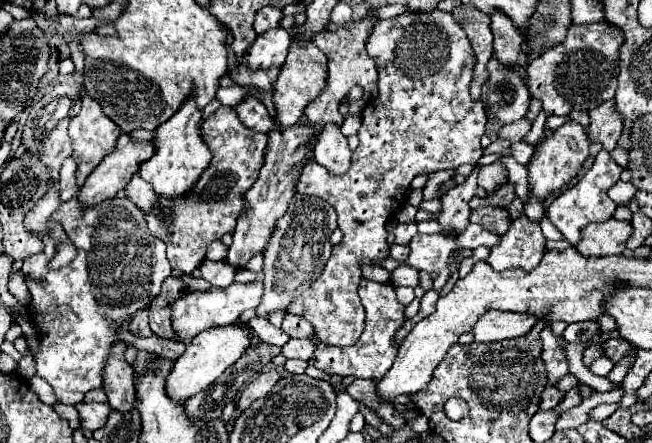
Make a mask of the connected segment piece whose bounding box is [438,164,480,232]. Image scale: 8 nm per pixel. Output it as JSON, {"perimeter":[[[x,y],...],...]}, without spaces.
{"perimeter":[[[480,164],[474,166],[474,170],[466,176],[466,180],[462,184],[448,190],[446,196],[442,198],[442,212],[440,212],[438,220],[440,220],[444,230],[454,228],[454,230],[462,232],[470,224],[468,222],[468,216],[470,216],[468,202],[472,200],[472,196],[476,192],[478,172],[480,172]]]}

